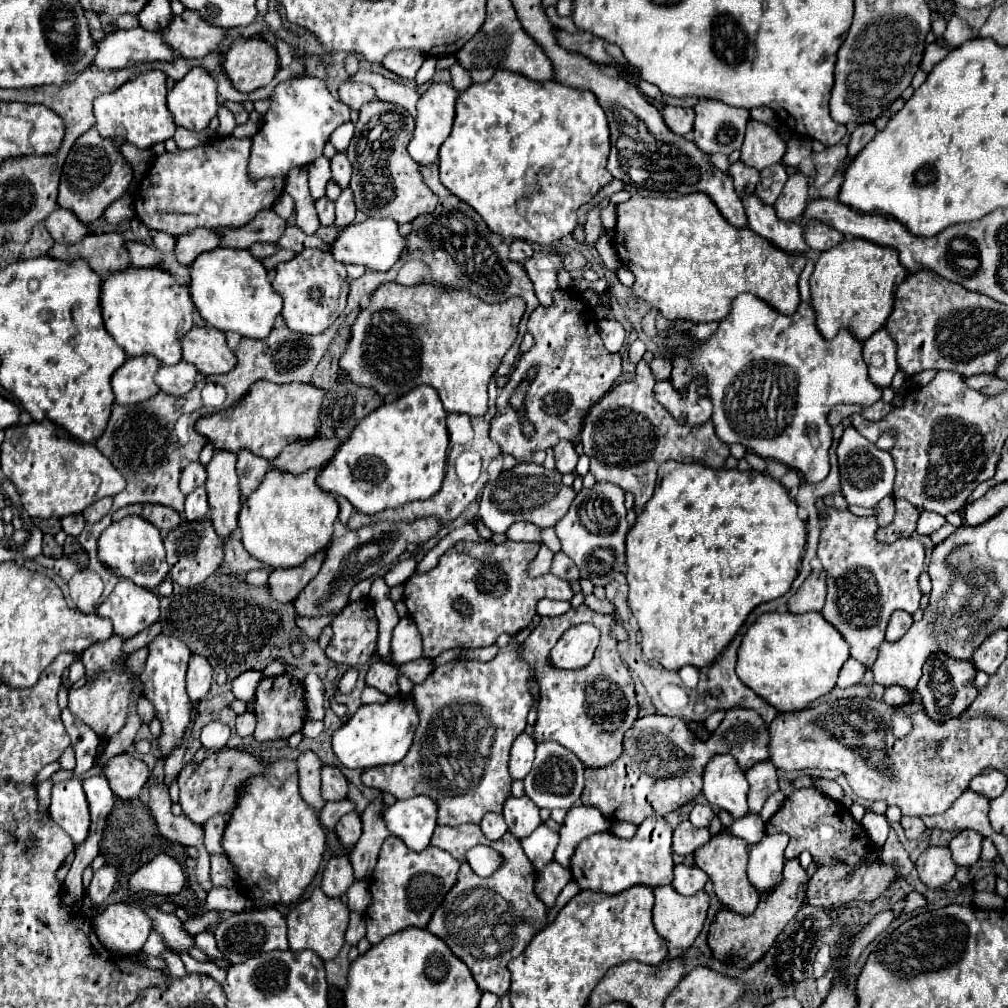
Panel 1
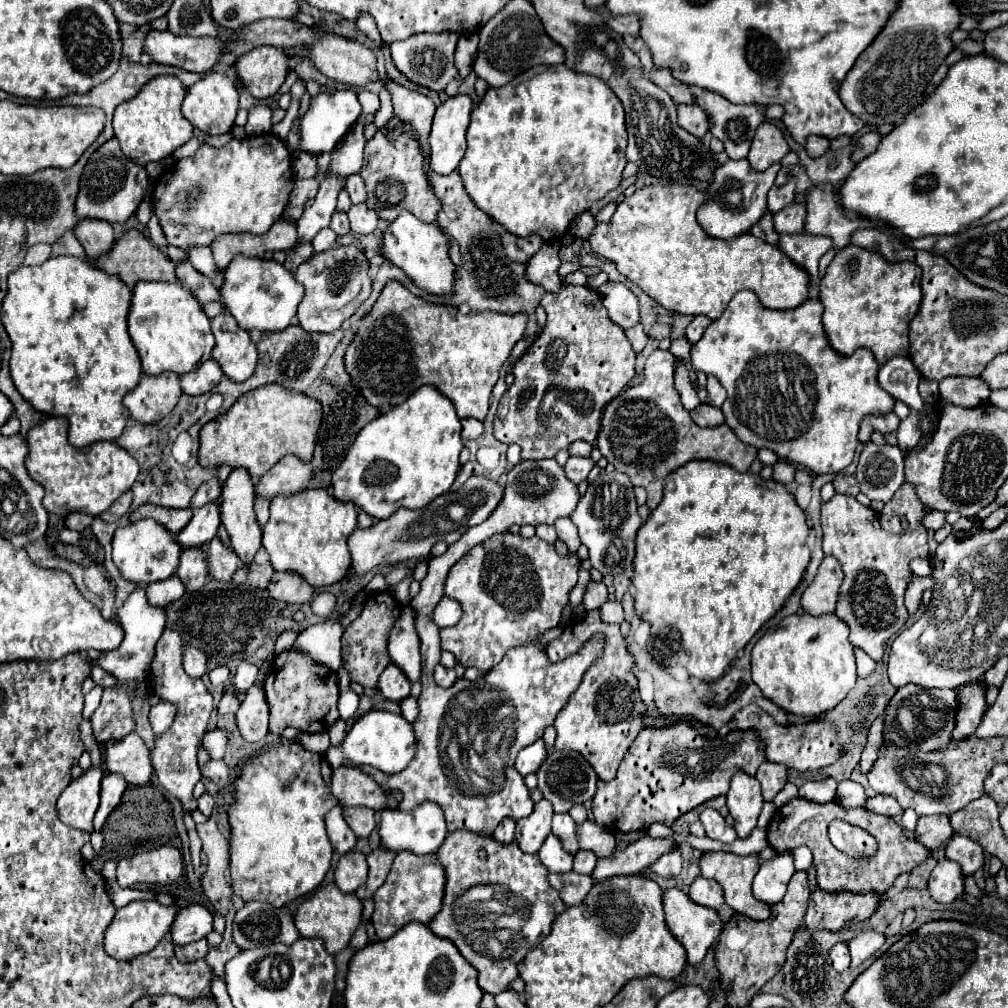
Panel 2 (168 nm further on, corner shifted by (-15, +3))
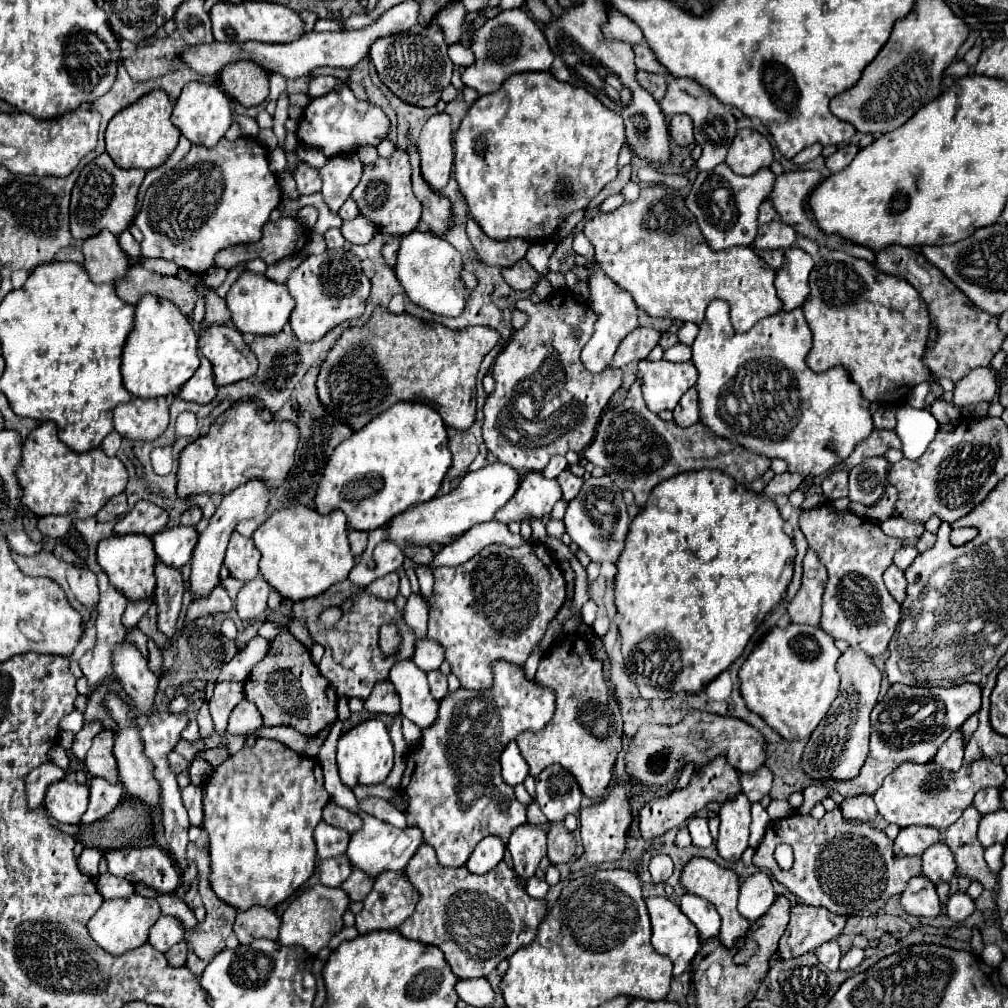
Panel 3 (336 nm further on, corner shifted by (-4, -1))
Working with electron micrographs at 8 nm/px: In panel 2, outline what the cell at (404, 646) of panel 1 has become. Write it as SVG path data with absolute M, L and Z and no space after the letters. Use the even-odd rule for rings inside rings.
M442 598L436 608L432 610L432 616L434 616L434 624L438 628L444 628L444 626L452 626L460 620L462 612L460 612L460 604L456 604L456 600L450 600L450 598Z

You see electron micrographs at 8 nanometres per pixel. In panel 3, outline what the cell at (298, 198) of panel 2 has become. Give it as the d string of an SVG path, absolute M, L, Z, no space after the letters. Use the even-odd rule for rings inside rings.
M301 164L295 172L295 182L297 182L297 190L303 194L313 194L321 190L321 176L317 168L311 168L309 164Z

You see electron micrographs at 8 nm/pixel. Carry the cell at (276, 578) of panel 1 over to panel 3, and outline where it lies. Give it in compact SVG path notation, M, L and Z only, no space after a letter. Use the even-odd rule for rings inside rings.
M259 576L259 580L245 582L243 588L237 594L235 610L241 620L255 620L261 616L267 608L267 596L271 592L271 586Z

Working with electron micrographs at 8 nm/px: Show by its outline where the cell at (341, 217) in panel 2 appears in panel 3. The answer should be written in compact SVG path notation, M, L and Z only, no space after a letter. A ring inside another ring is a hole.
M327 230L325 232L325 244L327 244L327 248L343 248L345 238L339 230Z

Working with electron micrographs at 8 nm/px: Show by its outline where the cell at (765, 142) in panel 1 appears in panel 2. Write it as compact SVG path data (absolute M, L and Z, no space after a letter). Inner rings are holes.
M764 122L756 130L756 136L750 146L748 162L756 170L766 170L772 164L780 162L788 152L790 152L790 146L784 138L784 132L776 124Z

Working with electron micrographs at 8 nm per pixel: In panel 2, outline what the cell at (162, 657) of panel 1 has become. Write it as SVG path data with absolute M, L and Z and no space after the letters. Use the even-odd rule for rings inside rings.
M166 628L156 644L156 656L154 656L152 668L150 668L150 684L152 684L154 694L162 702L170 702L178 710L176 710L172 726L162 736L156 738L156 746L150 756L152 756L152 766L154 766L154 772L158 774L160 784L170 794L180 798L182 806L192 812L196 808L196 800L192 798L192 788L202 778L200 768L198 768L198 750L202 748L202 736L208 730L214 702L212 702L212 694L206 690L204 682L194 680L184 672L182 654L184 654L182 636L176 630Z

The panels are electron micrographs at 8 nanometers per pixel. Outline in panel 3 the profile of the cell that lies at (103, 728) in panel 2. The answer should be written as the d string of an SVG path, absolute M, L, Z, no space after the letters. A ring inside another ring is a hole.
M87 724L87 726L83 726L83 730L79 730L77 734L75 734L75 742L73 742L73 748L71 748L71 752L73 752L73 756L77 758L77 760L85 760L85 754L87 754L87 750L89 750L89 746L91 746L91 740L97 736L97 732L101 732L103 730L103 726L101 724Z

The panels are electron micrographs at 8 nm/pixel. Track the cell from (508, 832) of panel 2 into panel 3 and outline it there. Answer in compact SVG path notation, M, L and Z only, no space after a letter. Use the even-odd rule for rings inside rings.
M489 836L475 846L465 866L473 874L487 874L503 860L503 852L505 852L503 842L497 840L497 836Z

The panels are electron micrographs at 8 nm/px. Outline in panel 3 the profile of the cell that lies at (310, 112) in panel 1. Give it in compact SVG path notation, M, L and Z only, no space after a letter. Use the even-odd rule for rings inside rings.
M341 86L321 98L311 100L301 116L297 138L307 146L319 148L325 156L331 158L337 154L353 154L361 146L377 146L387 138L389 128L391 120L379 106L371 104L369 100L355 98L349 86Z

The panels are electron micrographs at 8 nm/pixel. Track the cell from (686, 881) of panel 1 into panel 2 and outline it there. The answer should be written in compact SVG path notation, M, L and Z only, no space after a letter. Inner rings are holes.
M698 876L690 884L688 896L696 904L702 904L702 906L708 906L708 908L714 908L714 910L720 910L722 904L724 904L724 894L722 894L720 884L716 880L708 880L704 876Z

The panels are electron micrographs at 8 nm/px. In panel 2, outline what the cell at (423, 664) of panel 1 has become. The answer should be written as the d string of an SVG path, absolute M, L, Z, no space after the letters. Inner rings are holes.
M438 664L438 666L434 668L434 680L436 680L438 686L448 688L448 686L452 686L452 682L456 682L456 672L444 668L442 664Z

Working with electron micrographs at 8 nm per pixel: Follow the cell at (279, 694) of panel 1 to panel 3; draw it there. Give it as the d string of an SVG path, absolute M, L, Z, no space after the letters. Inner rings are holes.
M273 612L263 620L275 622L281 630L271 640L267 656L249 672L243 684L245 698L255 702L263 718L263 724L267 726L283 724L303 734L317 734L319 730L337 720L337 694L333 686L321 676L319 668L313 664L309 650L287 628L289 618L279 612Z

